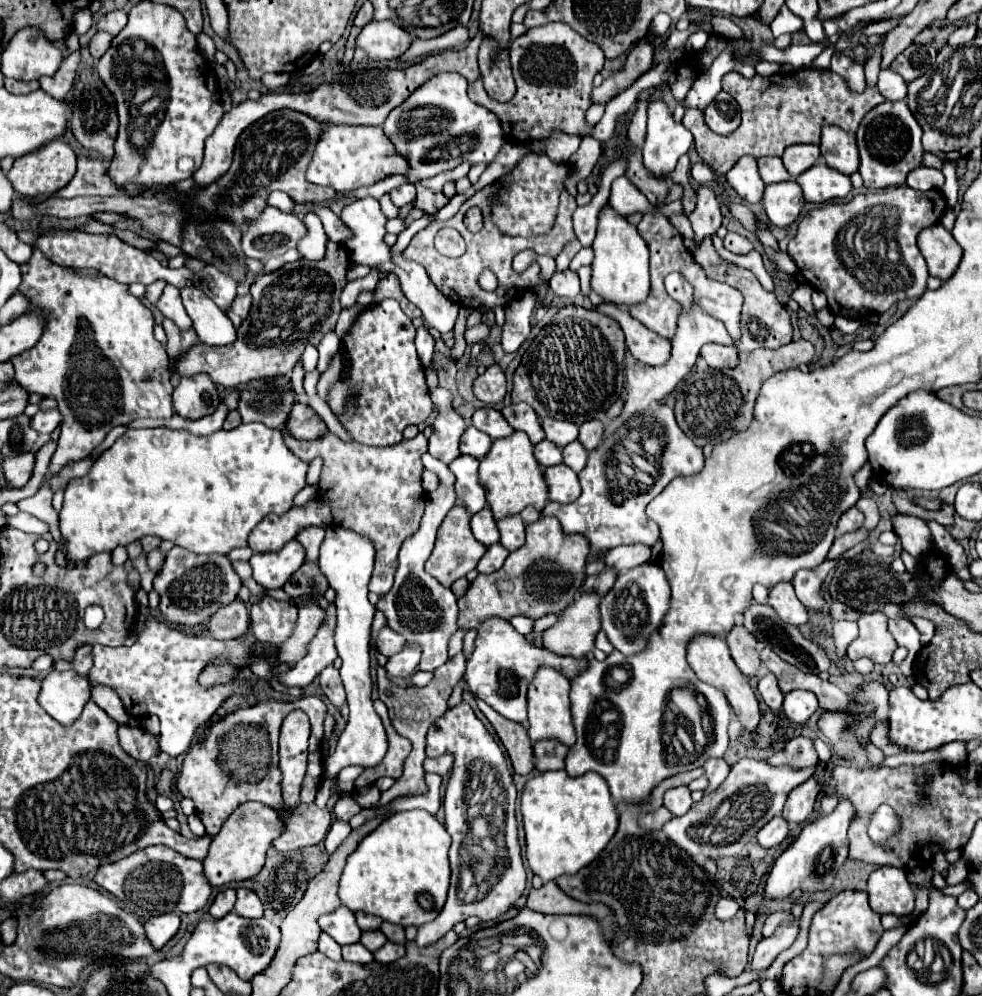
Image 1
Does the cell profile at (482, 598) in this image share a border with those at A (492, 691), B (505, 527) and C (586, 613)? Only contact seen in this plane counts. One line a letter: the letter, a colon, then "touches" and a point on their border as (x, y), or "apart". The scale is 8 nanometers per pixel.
A: touches (493, 615)
B: touches (524, 541)
C: touches (570, 604)

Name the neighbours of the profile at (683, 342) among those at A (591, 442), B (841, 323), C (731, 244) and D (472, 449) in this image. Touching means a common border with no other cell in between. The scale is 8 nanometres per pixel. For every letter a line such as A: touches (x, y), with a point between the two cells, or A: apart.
A: touches (602, 432)
B: apart
C: apart
D: apart

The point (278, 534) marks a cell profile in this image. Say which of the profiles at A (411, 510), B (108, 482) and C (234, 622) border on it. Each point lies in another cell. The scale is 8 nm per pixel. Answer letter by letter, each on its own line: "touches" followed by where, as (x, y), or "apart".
A: touches (331, 508)
B: touches (261, 519)
C: apart

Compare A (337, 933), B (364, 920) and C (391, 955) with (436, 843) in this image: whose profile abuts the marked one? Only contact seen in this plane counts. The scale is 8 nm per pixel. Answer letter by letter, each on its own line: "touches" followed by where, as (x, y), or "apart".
A: touches (348, 908)
B: touches (371, 914)
C: apart

